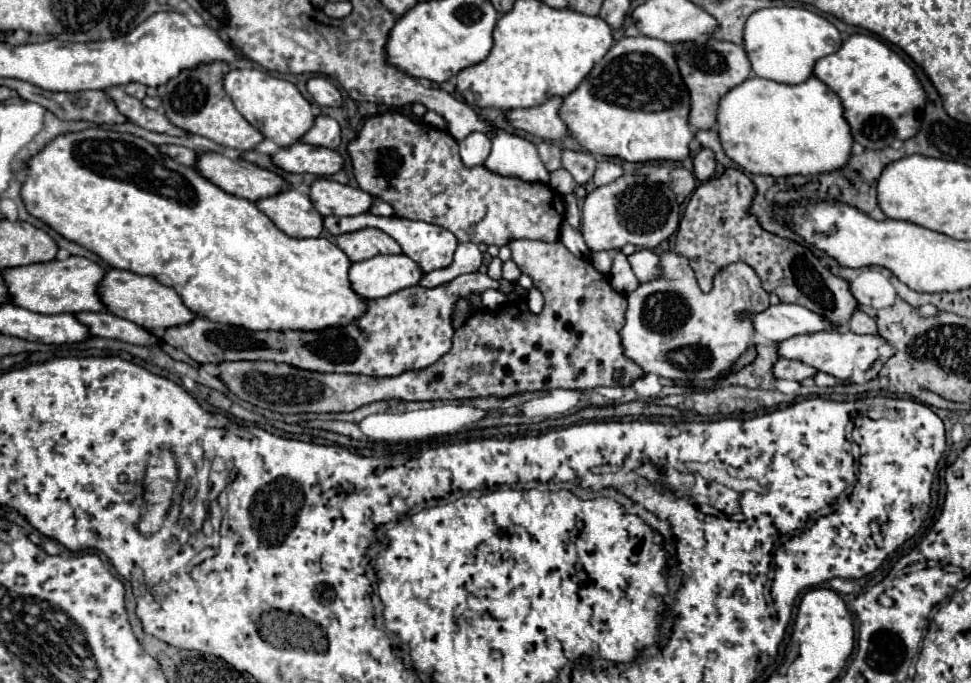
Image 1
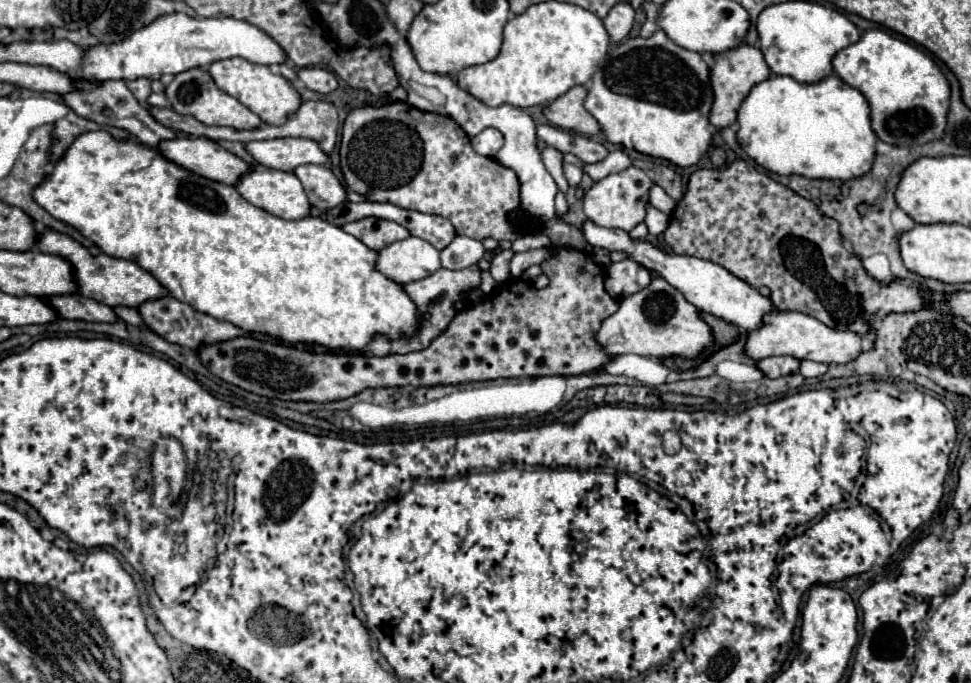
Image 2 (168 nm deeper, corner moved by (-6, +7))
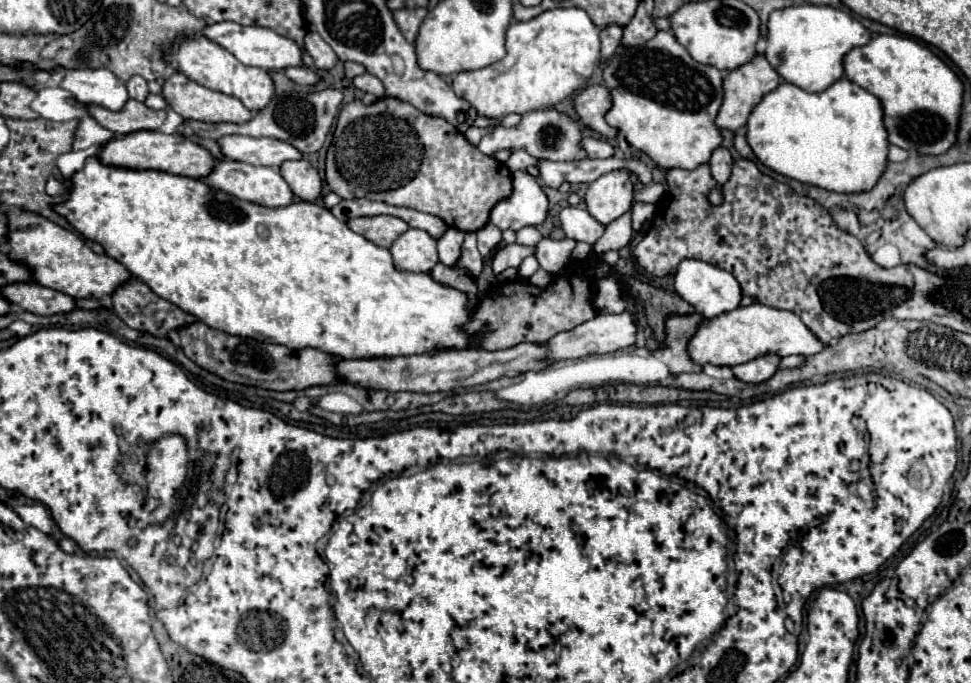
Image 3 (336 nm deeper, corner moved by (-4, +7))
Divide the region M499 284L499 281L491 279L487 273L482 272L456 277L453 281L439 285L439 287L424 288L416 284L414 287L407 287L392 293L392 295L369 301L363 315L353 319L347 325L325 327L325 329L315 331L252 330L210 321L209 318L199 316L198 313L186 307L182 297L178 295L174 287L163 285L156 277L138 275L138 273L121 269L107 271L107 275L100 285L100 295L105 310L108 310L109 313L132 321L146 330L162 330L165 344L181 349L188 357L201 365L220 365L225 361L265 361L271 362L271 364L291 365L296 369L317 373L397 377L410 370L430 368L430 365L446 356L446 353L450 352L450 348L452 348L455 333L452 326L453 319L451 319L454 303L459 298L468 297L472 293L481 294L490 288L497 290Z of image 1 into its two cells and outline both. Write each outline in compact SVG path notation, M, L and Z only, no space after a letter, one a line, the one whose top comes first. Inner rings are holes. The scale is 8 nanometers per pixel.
M111 269L100 285L100 295L105 310L114 316L132 321L146 330L162 330L190 325L199 314L184 305L174 287L163 285L156 277L138 275L132 271Z
M468 273L447 284L439 287L424 288L416 284L414 287L407 287L392 295L381 297L378 300L369 301L366 311L353 319L347 325L335 327L325 327L315 331L287 330L252 330L235 325L226 325L210 321L209 318L199 316L190 325L180 325L166 329L162 337L168 346L181 349L192 360L201 365L220 365L225 361L265 361L271 364L291 365L296 369L305 371L315 371L317 373L339 373L366 375L367 377L397 377L409 372L430 368L430 365L446 356L452 348L453 336L455 333L452 326L452 311L454 303L459 298L468 297L472 293L483 293L487 289L498 289L499 281L491 279L487 273Z

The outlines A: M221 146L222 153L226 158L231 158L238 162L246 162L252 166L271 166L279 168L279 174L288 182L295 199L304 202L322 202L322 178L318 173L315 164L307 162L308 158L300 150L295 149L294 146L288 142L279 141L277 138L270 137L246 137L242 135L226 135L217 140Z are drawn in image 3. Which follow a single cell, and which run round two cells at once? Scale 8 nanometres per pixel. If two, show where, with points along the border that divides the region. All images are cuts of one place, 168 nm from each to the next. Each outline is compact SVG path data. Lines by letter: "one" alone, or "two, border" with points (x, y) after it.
A: two, border (305, 157), (302, 159), (286, 160), (278, 167)

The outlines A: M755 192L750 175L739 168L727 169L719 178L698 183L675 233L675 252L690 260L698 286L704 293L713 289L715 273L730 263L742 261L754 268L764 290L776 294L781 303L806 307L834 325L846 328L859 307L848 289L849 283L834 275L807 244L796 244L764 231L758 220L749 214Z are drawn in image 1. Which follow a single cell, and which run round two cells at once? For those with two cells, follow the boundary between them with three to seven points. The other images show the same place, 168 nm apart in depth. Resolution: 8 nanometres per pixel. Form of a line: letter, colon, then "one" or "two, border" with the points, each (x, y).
A: one

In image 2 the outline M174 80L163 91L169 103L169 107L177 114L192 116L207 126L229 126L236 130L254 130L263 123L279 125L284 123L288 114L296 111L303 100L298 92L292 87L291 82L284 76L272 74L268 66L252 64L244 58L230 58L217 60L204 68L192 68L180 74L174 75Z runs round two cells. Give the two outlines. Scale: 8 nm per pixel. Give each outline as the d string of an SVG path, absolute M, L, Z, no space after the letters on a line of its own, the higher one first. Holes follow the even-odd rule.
M230 58L226 60L217 60L207 66L208 74L216 84L216 87L226 94L230 94L249 108L260 117L262 123L279 125L284 123L288 114L296 111L303 100L298 92L292 87L291 82L286 80L284 76L272 74L268 66L261 64L252 64L244 58Z
M192 68L180 74L174 75L174 80L166 86L163 91L169 103L169 107L177 114L192 116L207 126L229 126L236 130L254 130L261 126L260 117L238 102L236 98L222 92L216 87L207 69Z

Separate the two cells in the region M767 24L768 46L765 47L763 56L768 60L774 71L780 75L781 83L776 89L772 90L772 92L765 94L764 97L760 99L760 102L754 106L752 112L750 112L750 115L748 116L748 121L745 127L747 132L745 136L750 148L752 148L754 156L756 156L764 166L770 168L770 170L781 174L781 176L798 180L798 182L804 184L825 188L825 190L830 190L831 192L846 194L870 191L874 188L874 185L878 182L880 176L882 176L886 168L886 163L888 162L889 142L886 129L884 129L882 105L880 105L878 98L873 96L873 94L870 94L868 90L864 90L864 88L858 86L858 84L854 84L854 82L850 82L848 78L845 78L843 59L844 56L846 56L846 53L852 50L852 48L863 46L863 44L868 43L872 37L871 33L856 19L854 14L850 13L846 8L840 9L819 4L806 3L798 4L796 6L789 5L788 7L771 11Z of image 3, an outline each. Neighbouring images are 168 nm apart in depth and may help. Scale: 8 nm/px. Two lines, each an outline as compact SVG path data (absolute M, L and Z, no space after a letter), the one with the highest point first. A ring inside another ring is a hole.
M819 4L789 5L781 9L771 11L768 18L768 38L763 56L770 66L780 75L781 81L794 84L806 92L823 92L833 82L844 76L843 59L848 51L858 46L863 46L871 40L871 33L861 24L854 14L846 8L834 8Z
M842 78L823 92L806 92L781 81L748 116L745 136L754 156L770 170L831 192L870 191L888 162L888 135L876 96Z

